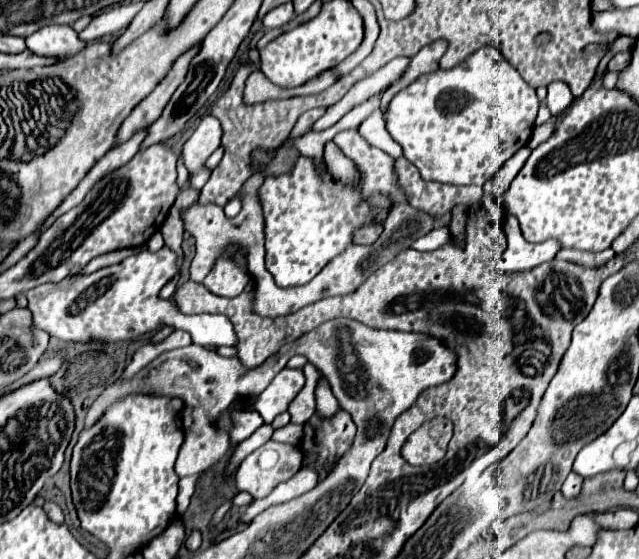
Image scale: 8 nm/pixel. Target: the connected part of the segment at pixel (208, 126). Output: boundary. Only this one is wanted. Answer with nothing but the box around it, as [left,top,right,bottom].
[182,114,221,190]

